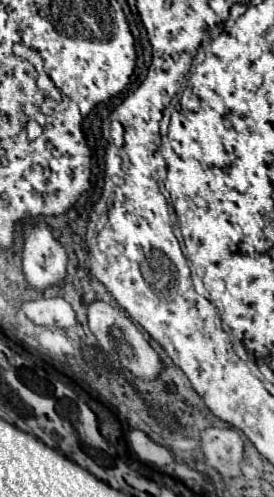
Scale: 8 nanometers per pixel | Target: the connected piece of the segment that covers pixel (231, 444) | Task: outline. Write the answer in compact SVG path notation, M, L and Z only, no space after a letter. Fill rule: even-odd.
M207 428L203 432L203 454L207 464L211 464L215 470L219 470L221 476L233 478L239 476L239 464L243 460L243 440L237 430L233 428Z

